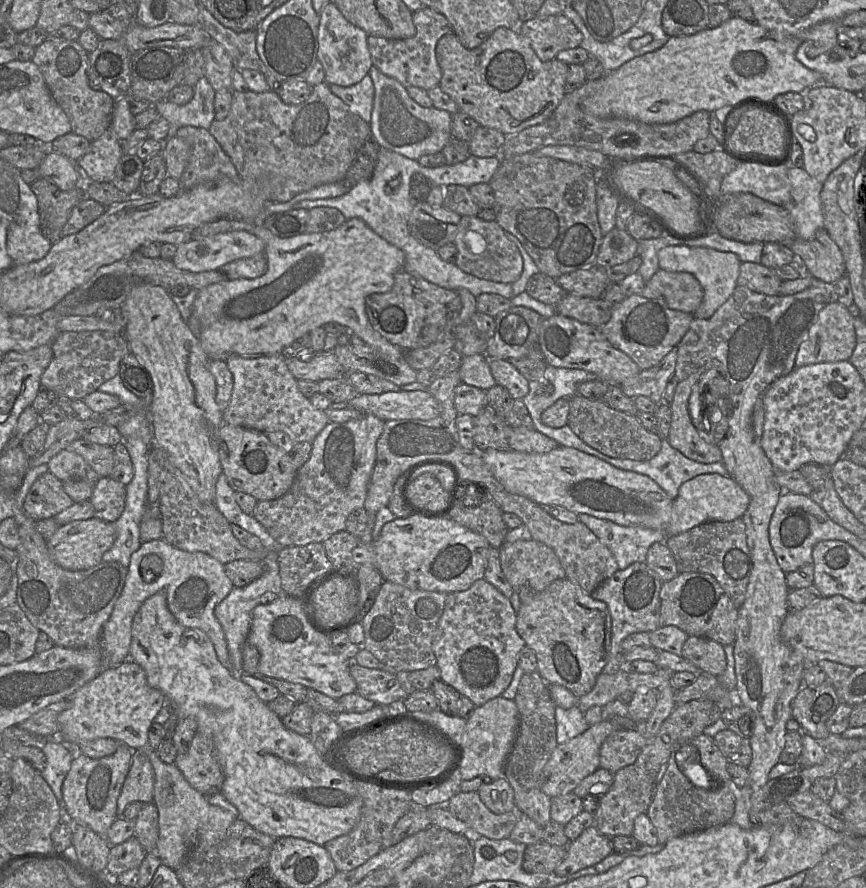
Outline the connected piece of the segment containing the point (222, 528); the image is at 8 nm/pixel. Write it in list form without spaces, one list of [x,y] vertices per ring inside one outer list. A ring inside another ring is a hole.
[[[151,446],[149,449],[151,457],[159,463],[159,489],[160,500],[159,508],[162,520],[163,539],[170,545],[187,552],[204,552],[215,558],[222,564],[226,564],[235,560],[253,560],[262,561],[267,554],[267,550],[263,547],[261,550],[250,550],[240,544],[231,530],[231,524],[224,515],[218,510],[214,503],[204,503],[200,501],[190,484],[184,478],[183,474],[170,461],[170,457],[162,448]]]

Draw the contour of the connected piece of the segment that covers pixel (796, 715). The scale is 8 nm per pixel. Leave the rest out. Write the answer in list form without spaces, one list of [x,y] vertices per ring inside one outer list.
[[[828,681],[816,687],[802,686],[791,703],[792,717],[799,723],[802,733],[821,742],[830,734],[827,721],[839,704],[836,689]]]

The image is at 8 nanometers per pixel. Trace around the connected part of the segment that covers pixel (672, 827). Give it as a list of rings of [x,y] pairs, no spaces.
[[[704,733],[673,746],[667,768],[646,812],[656,829],[659,843],[665,845],[672,838],[730,822],[737,790],[727,772],[728,762],[713,737]]]

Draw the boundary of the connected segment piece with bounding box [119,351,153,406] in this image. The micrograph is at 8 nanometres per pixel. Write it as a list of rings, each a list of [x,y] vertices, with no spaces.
[[[131,351],[121,360],[119,376],[124,386],[149,406],[153,397],[153,382],[148,371]]]

